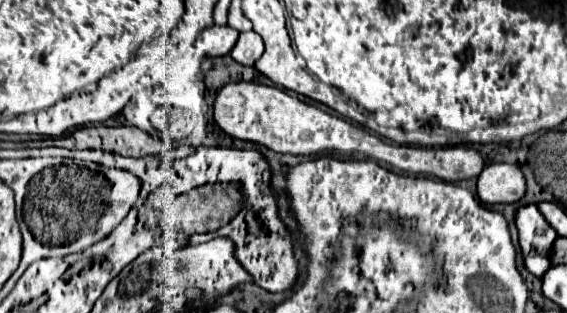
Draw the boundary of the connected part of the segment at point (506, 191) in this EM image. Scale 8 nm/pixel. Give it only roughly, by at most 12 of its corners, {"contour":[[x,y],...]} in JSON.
{"contour":[[509,163],[487,165],[477,181],[483,203],[517,203],[525,177]]}

